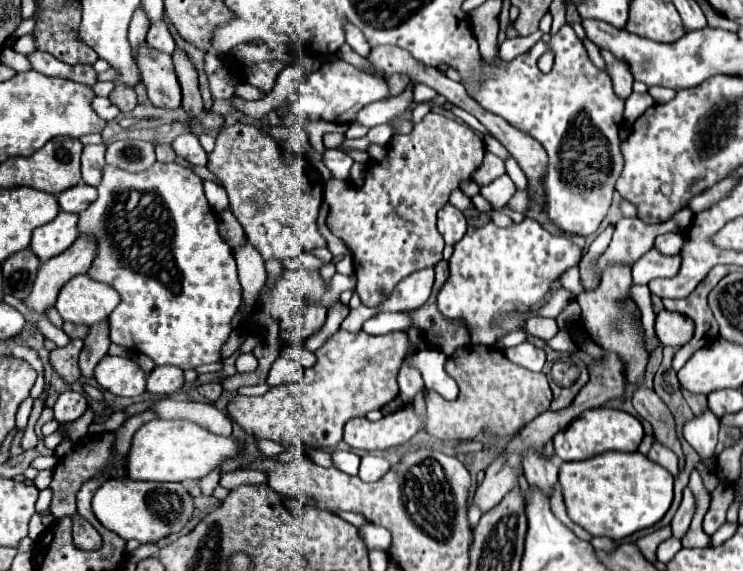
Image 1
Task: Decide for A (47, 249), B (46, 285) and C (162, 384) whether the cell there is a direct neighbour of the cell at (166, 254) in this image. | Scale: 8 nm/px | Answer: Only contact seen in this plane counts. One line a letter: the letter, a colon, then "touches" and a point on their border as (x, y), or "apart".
A: touches (76, 224)
B: touches (96, 248)
C: touches (171, 365)

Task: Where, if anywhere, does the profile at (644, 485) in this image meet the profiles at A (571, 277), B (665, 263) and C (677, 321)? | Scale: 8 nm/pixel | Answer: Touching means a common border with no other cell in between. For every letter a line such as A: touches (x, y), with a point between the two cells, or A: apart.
A: apart
B: apart
C: apart

